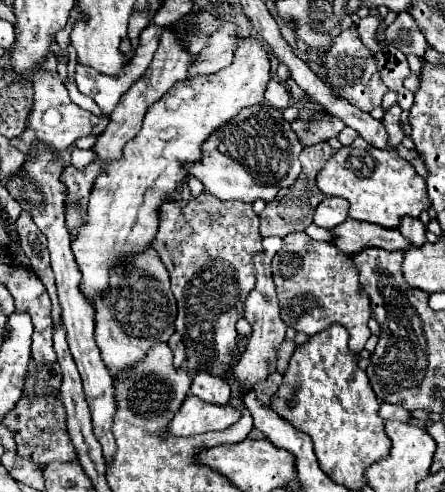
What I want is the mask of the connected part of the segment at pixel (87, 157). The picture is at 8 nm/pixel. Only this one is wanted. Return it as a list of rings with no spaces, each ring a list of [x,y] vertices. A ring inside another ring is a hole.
[[[74,149],[71,152],[71,164],[76,167],[76,169],[84,169],[88,167],[92,161],[96,159],[96,155],[92,151],[82,151],[82,149]]]

